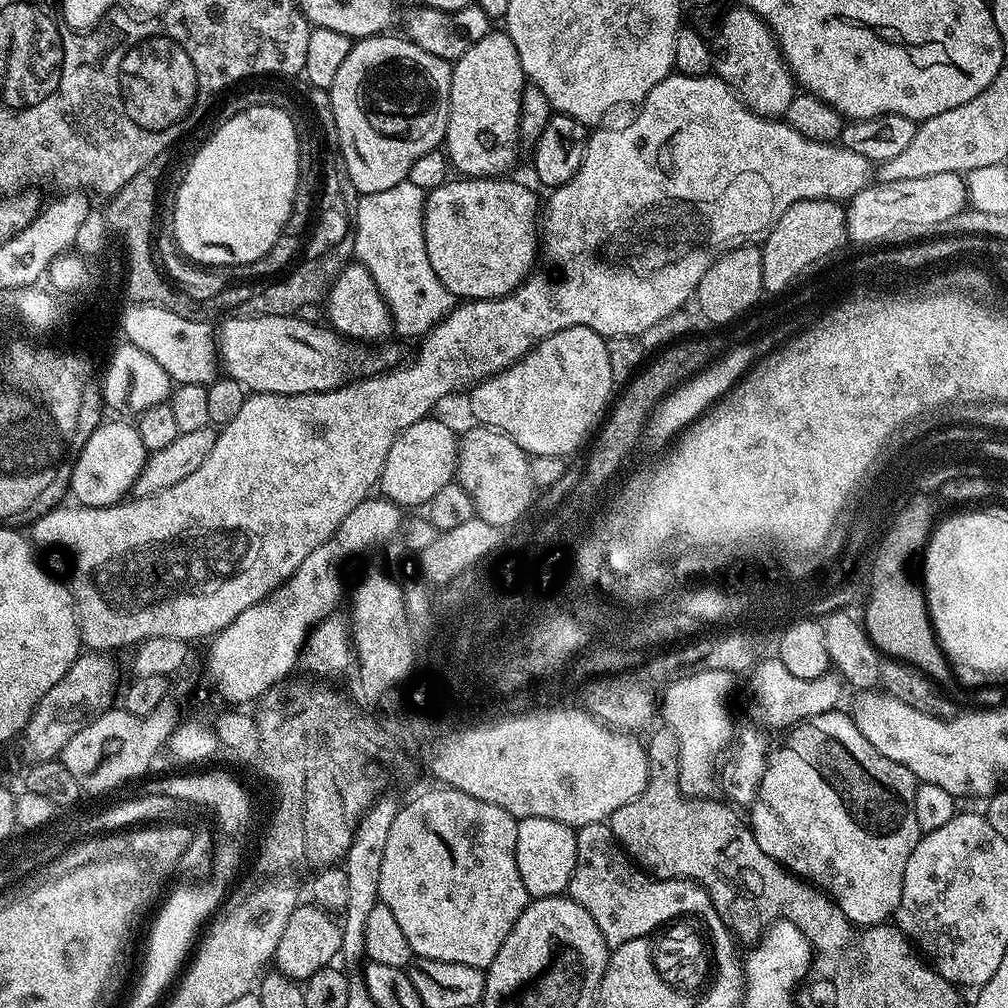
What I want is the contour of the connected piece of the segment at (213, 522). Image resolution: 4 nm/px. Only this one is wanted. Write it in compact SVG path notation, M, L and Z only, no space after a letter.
M709 74L707 76L670 75L662 82L658 82L658 86L654 86L654 90L650 90L650 94L646 94L646 98L639 105L638 111L640 111L640 113L638 113L637 116L625 126L625 128L604 128L605 126L597 127L588 137L588 149L584 151L584 163L581 164L580 169L576 171L576 176L574 178L570 178L568 183L562 184L558 188L553 188L547 193L548 204L546 200L546 203L542 208L542 251L538 256L540 263L539 267L529 274L524 281L522 281L520 285L513 290L513 292L510 292L505 296L499 296L493 300L469 300L467 302L457 303L447 316L442 317L429 332L424 333L422 339L419 341L419 344L421 343L420 353L413 358L412 364L404 362L395 368L389 368L381 371L377 375L367 378L357 378L349 383L343 384L342 387L336 389L334 392L308 392L304 396L283 396L282 394L270 394L269 392L254 392L245 395L244 401L242 402L242 410L238 410L238 414L235 418L233 418L229 424L223 425L223 427L217 431L214 450L210 450L210 454L206 458L206 462L202 462L202 466L198 466L198 470L194 470L194 474L190 474L187 478L182 478L182 482L177 482L174 486L170 486L158 494L128 498L119 504L111 504L109 508L85 508L83 506L71 506L72 508L52 508L49 512L46 512L47 510L41 511L39 515L37 515L36 521L30 526L30 539L33 545L39 546L41 549L43 549L42 547L61 548L61 550L64 551L70 559L72 559L72 580L70 579L70 587L72 590L72 596L76 600L76 613L80 615L80 639L83 647L88 650L95 650L101 654L108 654L113 651L111 648L124 648L127 644L136 646L140 644L141 641L148 640L150 638L174 638L193 642L193 640L202 639L203 636L205 636L205 638L215 636L216 633L220 632L223 628L230 626L230 622L234 622L234 618L238 618L238 614L242 614L242 610L250 610L250 606L254 606L259 600L263 600L264 597L272 591L272 589L283 584L285 580L290 579L290 577L292 577L292 575L302 566L302 562L306 559L306 557L308 557L310 550L314 550L318 546L322 546L322 542L326 542L334 534L334 530L338 530L338 526L342 522L342 518L346 518L346 514L350 514L350 510L354 510L354 506L358 506L358 502L369 499L370 493L377 487L377 485L379 485L382 466L386 462L386 454L390 454L390 446L394 446L394 438L398 438L398 434L406 426L414 426L414 422L425 419L425 417L431 413L428 411L435 406L436 400L444 400L451 394L451 392L460 392L463 388L465 388L465 390L471 389L473 386L479 384L481 380L487 380L488 377L498 374L502 371L502 369L509 368L511 364L515 364L516 361L522 359L527 352L532 351L537 344L541 344L547 336L558 334L558 330L566 330L567 328L573 328L574 326L586 326L605 338L610 336L635 336L638 338L643 332L650 330L650 326L654 326L654 322L658 322L661 318L666 318L666 314L674 314L675 312L681 311L681 309L687 305L684 303L686 303L687 300L689 303L689 301L695 297L698 282L702 282L702 274L706 274L706 270L710 270L710 266L716 259L730 250L740 248L744 244L751 244L759 241L761 238L767 236L768 231L771 230L778 222L778 218L782 218L782 214L786 214L786 210L790 206L794 206L794 202L802 202L803 200L835 200L837 202L847 202L851 200L854 194L861 192L861 190L870 183L874 176L873 165L869 162L869 160L864 158L862 154L854 154L850 149L845 148L836 142L830 144L827 144L826 142L814 142L810 138L806 138L802 134L798 134L798 130L791 128L783 119L773 118L770 116L759 116L757 112L749 110L749 108L744 105L743 100L736 95L733 88L715 74Z

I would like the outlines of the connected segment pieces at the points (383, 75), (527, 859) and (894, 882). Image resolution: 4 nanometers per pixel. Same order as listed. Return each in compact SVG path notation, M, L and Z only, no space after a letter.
M392 35L365 36L355 41L350 54L346 54L342 61L332 87L327 89L337 128L343 171L347 183L352 183L360 194L378 194L407 180L410 166L414 166L422 154L435 152L443 145L448 125L452 64L422 50L422 46L403 35Z
M537 816L523 817L517 823L518 846L516 857L518 858L518 874L522 874L522 886L526 886L529 897L559 896L567 893L570 874L576 869L576 829L569 824L554 822L554 818L538 818Z
M833 710L826 714L818 714L809 720L803 720L785 735L789 736L773 752L771 749L764 765L760 789L756 792L756 800L750 805L750 812L752 812L750 827L758 846L762 846L762 850L766 850L766 854L770 854L770 858L774 858L788 871L795 872L800 879L808 881L820 891L827 892L853 926L871 926L891 921L898 902L902 898L902 878L906 874L906 862L910 858L910 854L914 854L914 846L918 846L922 835L918 826L918 814L914 812L914 798L918 781L913 772L906 770L906 766L902 766L898 762L890 762L890 758L886 758L886 754L878 754L878 750L874 750L874 746L870 746L866 734L862 734L862 730L858 730L851 715L847 711L840 711Z

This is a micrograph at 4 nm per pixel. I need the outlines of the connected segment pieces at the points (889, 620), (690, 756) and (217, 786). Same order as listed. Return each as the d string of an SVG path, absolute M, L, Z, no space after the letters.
M933 501L926 504L915 504L908 508L896 521L878 561L870 567L872 585L868 588L868 605L863 605L864 625L868 631L870 642L876 651L885 657L901 660L904 664L914 666L922 674L926 674L941 689L947 690L954 684L952 666L944 655L940 639L936 637L936 629L932 626L932 617L928 614L928 606L920 604L916 589L904 580L903 560L907 559L912 549L920 547L920 541L932 535L934 531Z
M702 670L673 679L664 696L662 692L663 723L674 730L680 743L680 788L685 797L708 798L712 788L714 792L714 765L729 751L734 740L727 700L736 680L737 677L726 670Z
M192 770L189 776L168 776L164 781L156 780L150 786L153 793L167 793L170 798L179 802L186 796L192 796L192 800L204 800L201 809L212 811L216 815L218 836L214 838L210 863L208 866L207 880L218 886L221 900L216 900L219 906L227 899L230 884L240 872L244 860L244 848L246 846L246 828L240 824L240 816L248 812L248 792L228 772L200 772L204 770Z

